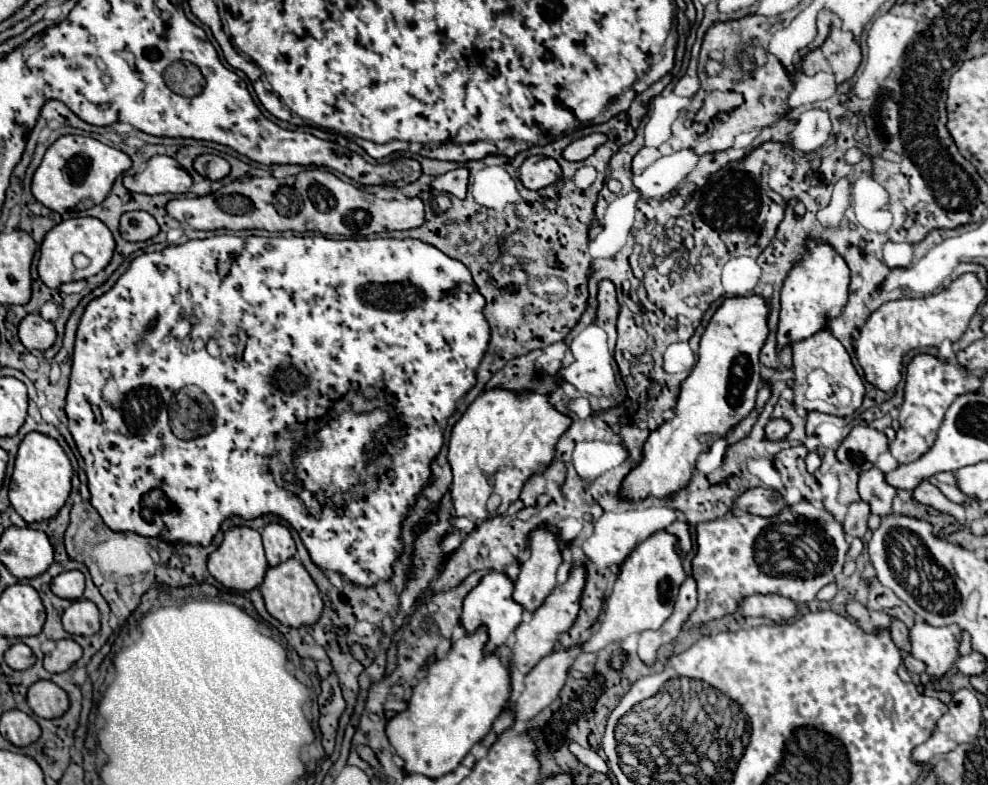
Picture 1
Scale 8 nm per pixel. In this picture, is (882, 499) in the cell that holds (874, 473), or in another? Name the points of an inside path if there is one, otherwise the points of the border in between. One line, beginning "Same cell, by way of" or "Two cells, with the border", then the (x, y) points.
Same cell, by way of (878, 486)

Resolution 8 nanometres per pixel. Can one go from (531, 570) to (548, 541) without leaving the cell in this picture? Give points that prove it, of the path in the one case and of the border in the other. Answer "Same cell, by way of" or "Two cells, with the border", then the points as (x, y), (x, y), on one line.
Same cell, by way of (544, 557)

